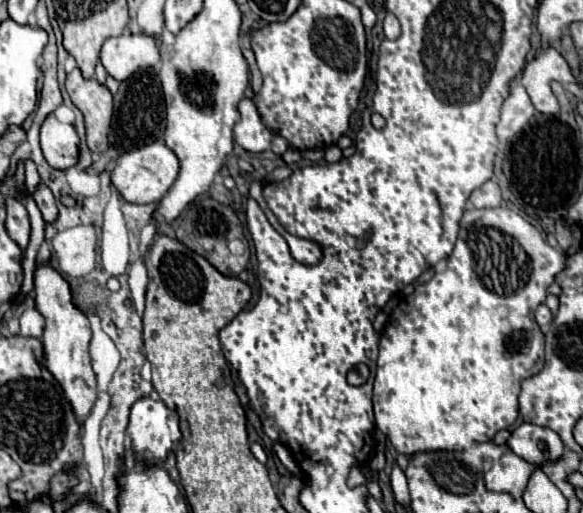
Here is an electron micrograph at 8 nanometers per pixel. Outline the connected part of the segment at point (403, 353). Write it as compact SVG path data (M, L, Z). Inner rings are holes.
M497 207L497 209L471 209L471 211L465 211L465 215L475 215L475 221L463 221L463 229L461 229L461 235L457 239L457 245L453 249L453 253L449 255L447 259L447 269L441 273L441 275L435 275L429 283L425 283L423 287L417 285L415 287L415 293L409 295L403 303L399 303L399 307L391 313L391 319L381 335L381 341L379 341L379 359L377 359L377 368L375 373L375 383L373 383L373 409L375 409L375 425L389 437L389 441L393 443L393 447L399 451L399 453L405 453L405 455L413 455L417 451L439 451L439 449L455 449L455 451L465 451L469 449L473 443L481 443L481 441L489 441L495 437L497 431L501 429L509 429L515 421L517 421L517 415L519 415L519 403L517 403L517 397L519 397L519 391L521 391L521 382L527 377L531 377L535 371L541 369L543 365L543 355L545 355L545 339L543 339L543 333L539 331L535 319L533 319L533 311L537 309L539 303L545 301L547 297L547 287L553 283L553 277L563 271L565 267L565 255L561 249L553 249L545 239L543 235L529 223L525 221L519 213L511 211L509 207ZM469 225L483 225L483 227L495 227L499 229L501 233L507 233L511 235L527 253L527 277L525 277L525 285L523 285L523 279L517 279L513 283L519 283L519 287L513 291L513 293L503 293L503 295L497 295L495 291L487 289L477 271L475 271L475 257L473 257L473 251L471 247L467 245L467 235L465 235L465 227ZM515 331L523 331L527 335L527 347L523 347L523 351L519 351L519 355L507 355L507 339L509 335L513 335Z

